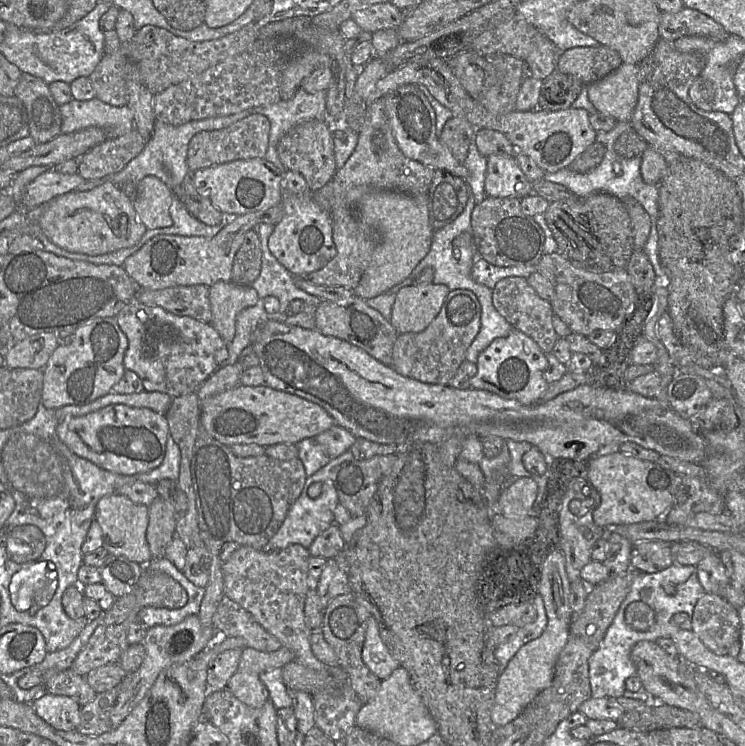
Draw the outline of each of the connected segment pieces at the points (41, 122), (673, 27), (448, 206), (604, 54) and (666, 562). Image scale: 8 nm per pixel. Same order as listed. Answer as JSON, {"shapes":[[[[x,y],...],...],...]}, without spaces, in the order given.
{"shapes":[[[[22,73],[14,95],[24,106],[24,122],[36,144],[46,143],[61,134],[60,106],[45,81]]],[[[684,6],[678,12],[661,13],[659,36],[660,39],[672,42],[684,36],[700,36],[714,41],[723,41],[729,34],[710,17]]],[[[437,169],[428,195],[430,223],[437,231],[462,213],[468,200],[468,187],[465,179]]],[[[605,45],[575,47],[560,54],[557,70],[587,85],[600,80],[621,64],[623,61],[619,53]]],[[[659,540],[633,543],[631,568],[639,572],[654,573],[669,567],[674,563],[673,544]]]]}

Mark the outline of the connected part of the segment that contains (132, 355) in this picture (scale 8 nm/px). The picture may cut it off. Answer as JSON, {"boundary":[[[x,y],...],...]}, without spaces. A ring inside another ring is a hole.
{"boundary":[[[136,301],[123,308],[115,318],[128,338],[124,367],[140,377],[146,391],[163,392],[172,398],[197,393],[229,356],[228,343],[211,323]]]}

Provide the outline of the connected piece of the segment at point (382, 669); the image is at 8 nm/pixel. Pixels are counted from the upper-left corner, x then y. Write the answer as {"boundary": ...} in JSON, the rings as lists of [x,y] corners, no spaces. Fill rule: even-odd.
{"boundary":[[[372,616],[367,622],[362,659],[381,681],[387,679],[394,670],[400,667],[382,641],[377,621]]]}

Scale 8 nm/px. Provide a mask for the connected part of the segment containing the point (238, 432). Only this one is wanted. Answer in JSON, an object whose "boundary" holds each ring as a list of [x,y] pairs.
{"boundary":[[[239,384],[230,390],[200,401],[200,425],[211,437],[227,446],[251,443],[264,447],[275,444],[296,444],[306,438],[314,438],[334,424],[333,418],[319,405],[266,385],[245,386]]]}

